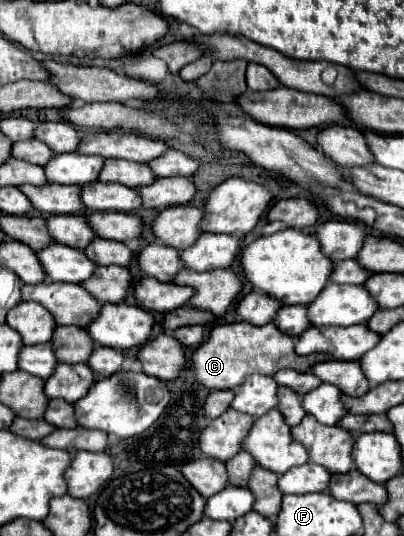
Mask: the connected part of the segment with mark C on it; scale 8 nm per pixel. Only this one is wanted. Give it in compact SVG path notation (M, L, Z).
M244 322L234 324L218 324L210 330L208 340L204 340L192 352L192 370L198 384L208 390L234 390L240 380L250 374L272 376L282 368L292 368L296 372L306 372L312 366L308 356L296 356L294 338L276 330L274 324L252 326Z

